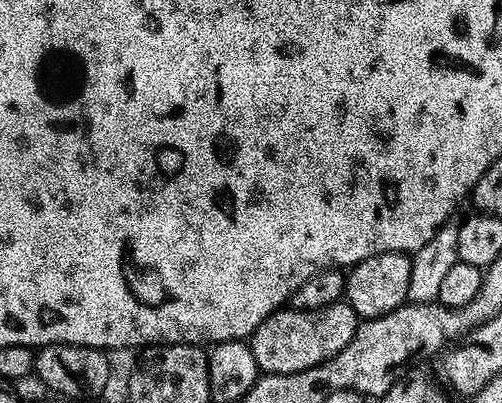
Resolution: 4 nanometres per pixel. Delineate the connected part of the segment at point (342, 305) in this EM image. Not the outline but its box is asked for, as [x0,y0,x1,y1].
[251,300,359,373]

